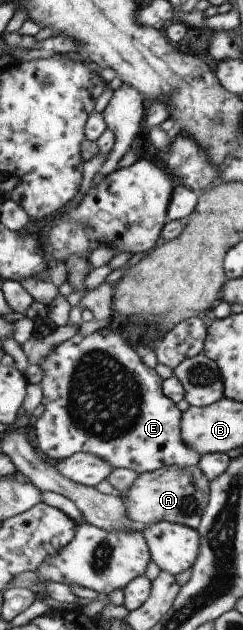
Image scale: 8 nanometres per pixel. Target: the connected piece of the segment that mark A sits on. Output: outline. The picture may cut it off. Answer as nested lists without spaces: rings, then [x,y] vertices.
[[[164,466],[159,471],[143,472],[125,497],[127,515],[130,520],[141,526],[173,522],[198,530],[211,503],[211,483],[199,466],[194,468]]]

